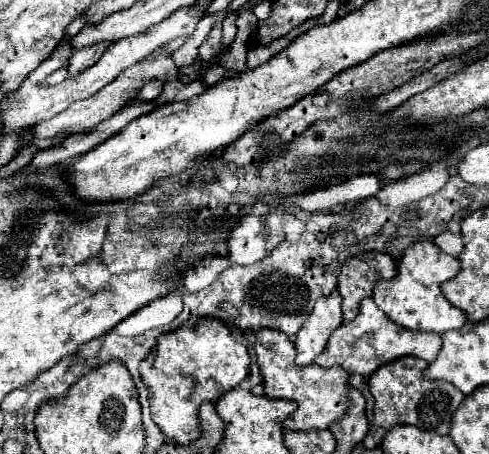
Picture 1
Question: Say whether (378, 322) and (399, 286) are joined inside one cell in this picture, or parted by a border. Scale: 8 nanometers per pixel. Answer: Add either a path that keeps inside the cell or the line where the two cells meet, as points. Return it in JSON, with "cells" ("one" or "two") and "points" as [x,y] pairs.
{"cells":"two","points":[[372,297],[375,304],[397,326],[417,332],[435,330],[436,333],[442,335]]}

